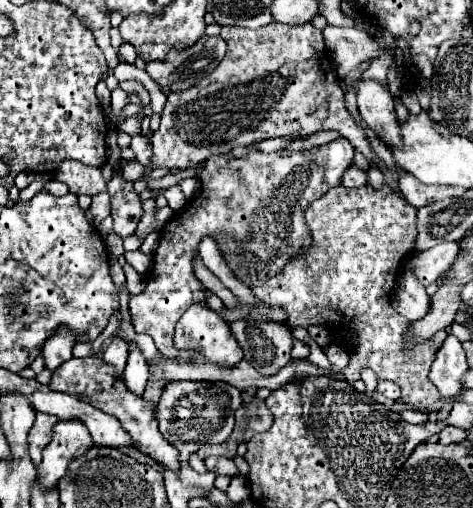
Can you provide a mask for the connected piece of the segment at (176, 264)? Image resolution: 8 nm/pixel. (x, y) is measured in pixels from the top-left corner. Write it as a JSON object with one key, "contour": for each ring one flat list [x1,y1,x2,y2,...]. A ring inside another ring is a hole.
{"contour":[[337,138,331,144,319,146,309,152,297,152,293,156,279,156,279,152,263,154,253,150,239,160,227,160,225,156,213,156,205,160,203,170,199,172,201,180,199,196,195,196,189,202,187,210,175,214,161,228,161,240,153,256,153,268,147,276,147,288,139,296,131,296,129,300,129,312,135,332,145,332,153,336,153,340,157,342,157,350,161,350,161,354,165,354,167,358,177,356,177,348,173,346,175,324,191,304,197,302,205,304,205,286,197,280,193,272,193,258,197,254,197,246,203,240,203,236,211,236,213,240,217,240,217,230,225,230,225,234,229,234,229,242,225,246,219,246,223,260,227,262,235,278,249,288,257,286,257,282,265,282,265,278,271,278,273,274,279,274,285,268,285,264,291,262,293,256,305,254,311,246,311,234,309,228,305,226,305,210,327,190,339,186,341,174,353,162,355,148,351,146,351,142,341,142,341,140,343,138]]}

